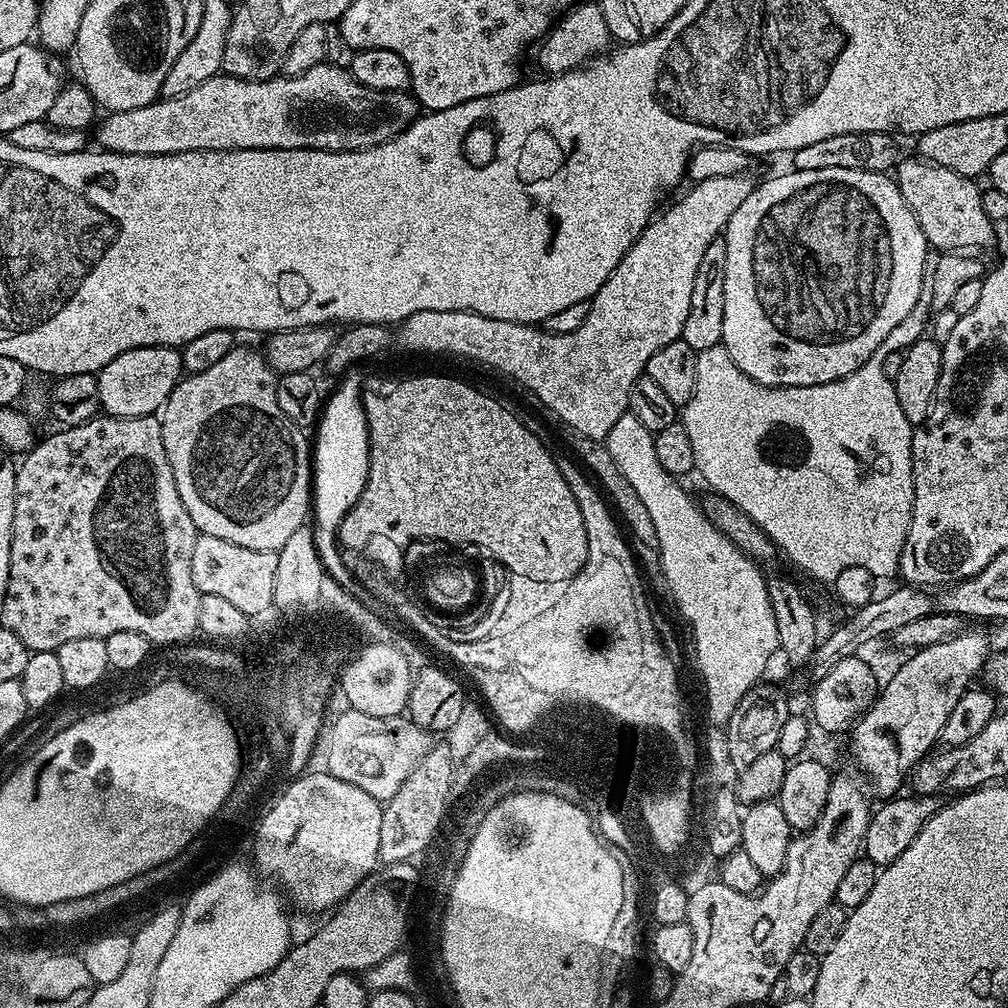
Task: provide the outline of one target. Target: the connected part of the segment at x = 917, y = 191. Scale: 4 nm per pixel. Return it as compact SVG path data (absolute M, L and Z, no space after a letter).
M920 158L915 159L901 159L894 169L894 179L906 206L910 206L914 218L918 218L918 226L922 226L922 234L926 234L929 245L940 252L980 250L976 248L990 247L997 229L992 220L986 218L986 210L982 210L981 185L976 185L979 183L973 177L954 174L954 170L946 170L942 166L927 163Z

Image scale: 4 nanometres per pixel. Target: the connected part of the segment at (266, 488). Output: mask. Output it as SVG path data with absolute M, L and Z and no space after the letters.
M233 346L230 354L222 358L216 365L202 370L202 374L188 374L176 383L170 398L165 402L158 419L162 426L162 446L166 446L166 458L170 458L170 470L174 472L174 482L178 486L178 498L182 498L182 506L186 506L186 514L194 522L197 533L226 538L226 542L234 542L234 546L246 546L246 550L266 550L278 553L282 550L294 530L306 524L310 516L310 489L313 487L313 469L310 467L310 440L305 429L290 422L282 409L278 407L276 381L278 377L266 362L263 351L252 348Z

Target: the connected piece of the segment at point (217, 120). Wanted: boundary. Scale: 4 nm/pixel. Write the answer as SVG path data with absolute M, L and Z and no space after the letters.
M325 62L314 66L314 70L306 70L306 74L297 76L285 76L277 74L270 80L243 80L218 74L214 78L206 78L202 86L194 86L194 90L186 90L186 94L178 94L178 98L169 100L158 98L152 104L138 106L138 110L126 110L125 112L108 112L105 120L99 121L94 132L96 140L101 149L105 152L117 152L125 156L126 154L142 154L143 156L165 156L166 154L178 154L179 152L229 152L235 148L273 148L274 150L294 150L295 148L313 148L314 150L326 150L327 152L357 152L378 146L390 138L394 138L406 126L410 126L418 115L418 105L416 97L408 92L382 92L380 90L370 90L356 81L351 71L347 67L339 68L336 64Z

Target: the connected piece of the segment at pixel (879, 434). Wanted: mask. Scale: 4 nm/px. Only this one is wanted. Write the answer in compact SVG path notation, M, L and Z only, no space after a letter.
M723 343L710 346L710 350L696 353L698 362L698 382L694 394L688 404L682 408L682 423L690 434L690 442L694 446L696 468L704 468L704 480L711 491L723 494L727 500L734 502L753 520L781 553L784 552L804 572L809 572L816 580L832 582L847 567L862 566L873 578L880 576L896 576L900 570L900 555L906 542L906 534L910 530L910 518L914 510L914 478L912 477L912 434L914 425L902 414L902 406L898 406L896 385L884 375L882 366L863 364L854 374L846 374L846 378L826 382L818 386L786 386L771 388L765 384L754 382L738 366L734 366L734 358L724 349Z

